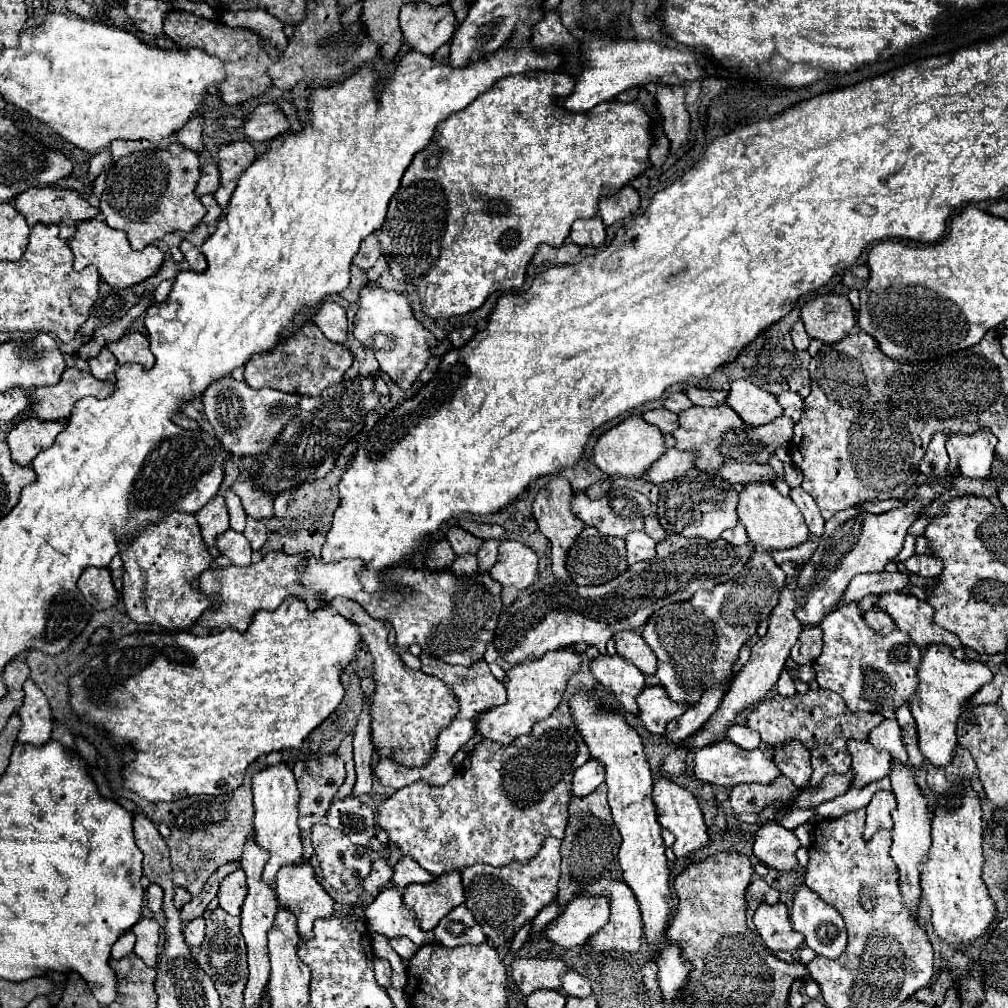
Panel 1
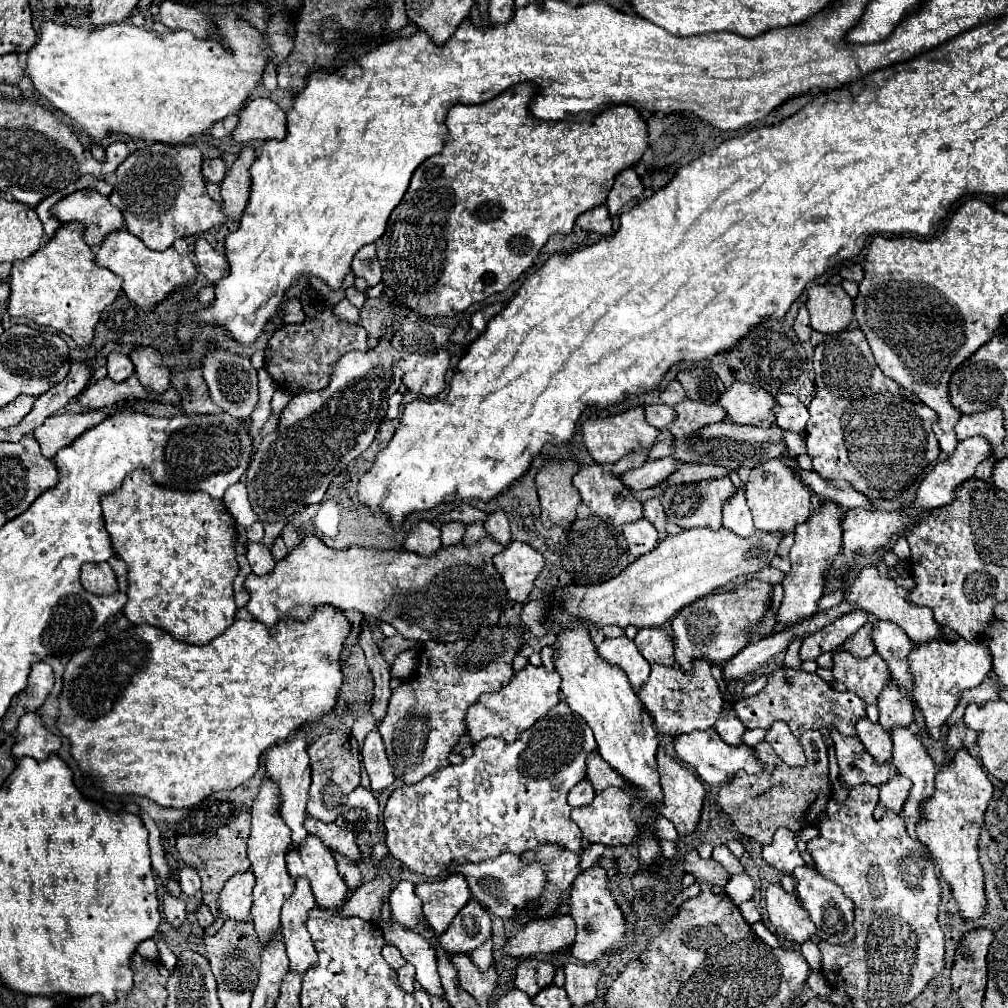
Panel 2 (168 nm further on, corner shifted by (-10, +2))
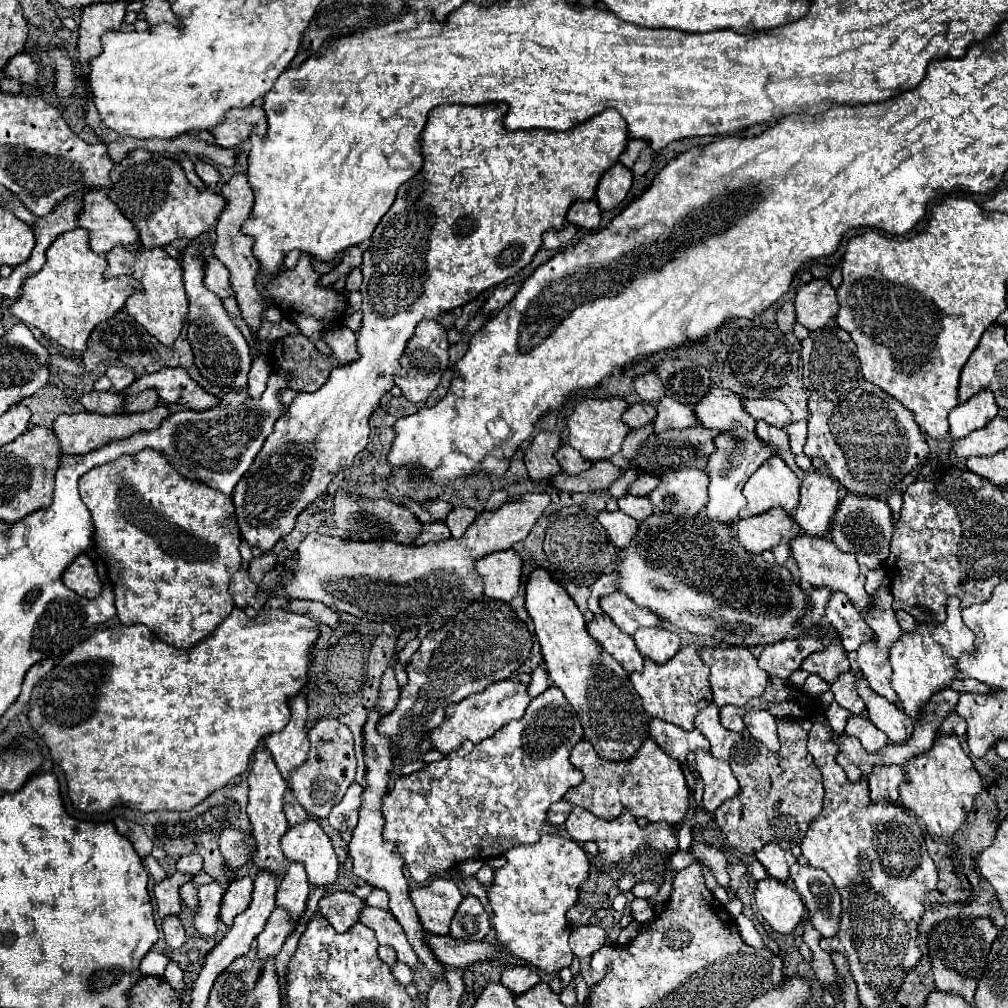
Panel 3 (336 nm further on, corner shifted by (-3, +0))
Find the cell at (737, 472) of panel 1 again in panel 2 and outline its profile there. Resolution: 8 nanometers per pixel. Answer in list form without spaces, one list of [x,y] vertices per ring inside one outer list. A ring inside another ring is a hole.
[[[679,464],[679,468],[669,474],[665,484],[685,484],[685,482],[699,482],[715,476],[727,476],[731,472],[729,468],[719,468],[719,466],[703,466],[703,464]]]

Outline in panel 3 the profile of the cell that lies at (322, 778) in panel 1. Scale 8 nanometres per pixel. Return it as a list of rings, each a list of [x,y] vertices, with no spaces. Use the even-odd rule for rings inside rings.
[[[320,720],[310,732],[310,754],[308,760],[300,766],[300,770],[292,772],[290,788],[292,794],[296,794],[296,800],[304,806],[304,810],[324,820],[328,818],[330,810],[340,802],[340,798],[346,794],[348,786],[354,782],[356,772],[356,758],[354,758],[354,740],[348,726],[340,724],[338,720]]]

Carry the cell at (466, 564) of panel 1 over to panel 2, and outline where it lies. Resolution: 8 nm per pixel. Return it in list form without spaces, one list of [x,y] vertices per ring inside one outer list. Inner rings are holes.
[[[475,522],[475,524],[467,524],[467,530],[465,530],[465,538],[463,538],[463,544],[475,544],[479,538],[485,536],[485,528],[483,528],[483,522]]]

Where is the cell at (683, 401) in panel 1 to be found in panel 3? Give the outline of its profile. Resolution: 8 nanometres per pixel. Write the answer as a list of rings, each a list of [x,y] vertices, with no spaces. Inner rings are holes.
[[[654,372],[636,378],[634,388],[644,402],[658,402],[664,396],[664,384],[660,382],[660,376]]]

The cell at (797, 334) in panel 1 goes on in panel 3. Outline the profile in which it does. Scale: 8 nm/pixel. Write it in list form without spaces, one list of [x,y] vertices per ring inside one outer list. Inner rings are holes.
[[[786,302],[786,304],[778,310],[776,322],[778,322],[778,328],[780,328],[784,334],[792,332],[792,326],[794,326],[794,322],[796,322],[796,314],[794,314],[794,304],[792,304],[792,302]]]

